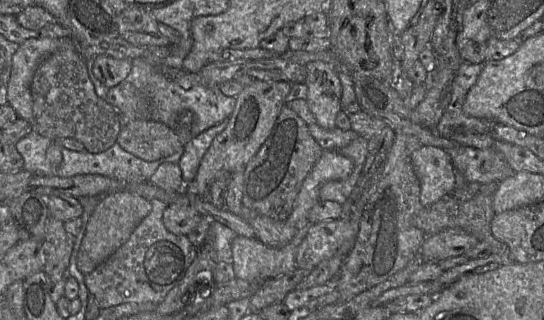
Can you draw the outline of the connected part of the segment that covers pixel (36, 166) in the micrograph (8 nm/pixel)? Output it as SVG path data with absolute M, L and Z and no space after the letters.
M33 130L16 143L16 149L23 158L23 169L42 175L54 175L54 166L46 157L46 150L53 141Z

